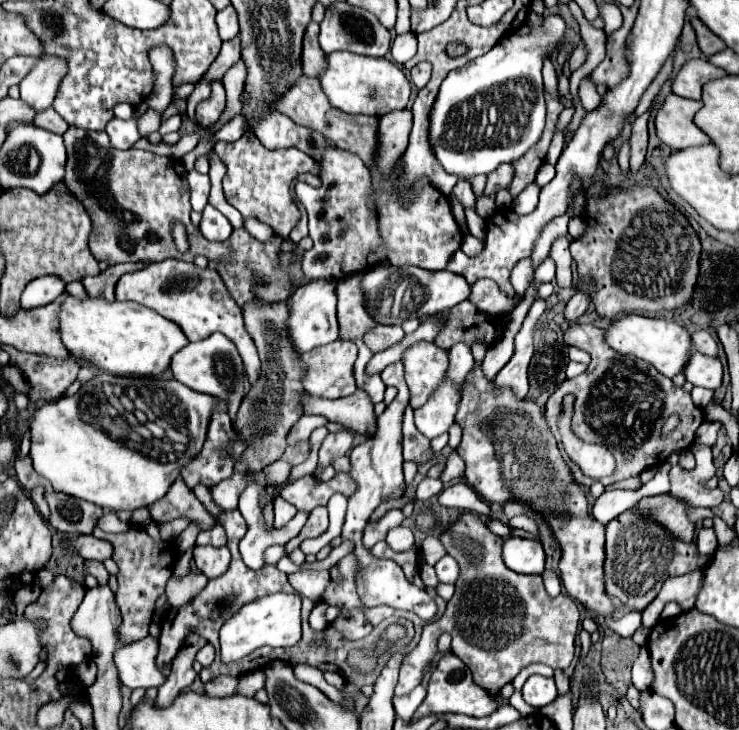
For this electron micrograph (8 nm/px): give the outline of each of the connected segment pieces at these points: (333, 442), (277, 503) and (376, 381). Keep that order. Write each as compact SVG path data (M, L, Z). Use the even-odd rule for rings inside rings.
M337 432L337 434L329 434L325 438L325 442L319 448L319 464L317 464L317 470L313 472L315 482L321 482L317 478L317 472L321 472L323 468L327 468L335 458L345 456L353 448L353 438L355 436L351 432Z
M281 496L274 499L274 528L279 529L283 524L287 524L297 513L297 509L283 500Z
M353 340L359 348L359 356L357 356L357 362L355 362L355 378L357 378L357 386L363 386L363 390L371 396L371 402L373 404L379 404L383 402L383 394L385 394L385 384L383 380L377 376L377 374L367 374L365 368L367 368L367 362L371 360L373 352L365 346L363 340Z

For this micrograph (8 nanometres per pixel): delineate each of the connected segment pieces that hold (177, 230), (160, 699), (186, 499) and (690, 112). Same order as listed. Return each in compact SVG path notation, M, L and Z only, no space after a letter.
M173 224L173 238L175 238L175 244L181 252L187 250L187 234L185 234L185 228L183 224Z
M197 634L187 636L183 648L179 650L179 654L173 660L171 676L165 680L163 686L159 686L159 694L155 698L157 708L167 708L175 700L175 696L179 696L183 690L187 690L193 684L193 680L197 678L197 672L193 670L191 664L195 660L197 650L205 644L207 644L207 640Z
M177 478L169 492L161 500L151 504L149 510L157 524L175 518L187 518L189 522L197 522L201 531L209 530L213 524L217 524L217 520L207 512L207 508L197 500L193 490L183 484L181 478Z
M675 94L667 96L655 118L655 128L661 142L665 142L673 152L711 142L711 138L693 122L693 116L701 106L703 104L697 100L687 100Z

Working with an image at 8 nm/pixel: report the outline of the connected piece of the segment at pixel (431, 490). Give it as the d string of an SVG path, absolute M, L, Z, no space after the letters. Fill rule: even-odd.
M423 478L419 482L419 486L417 486L417 500L427 502L433 496L437 496L441 490L443 490L443 482L441 480L437 480L437 478Z

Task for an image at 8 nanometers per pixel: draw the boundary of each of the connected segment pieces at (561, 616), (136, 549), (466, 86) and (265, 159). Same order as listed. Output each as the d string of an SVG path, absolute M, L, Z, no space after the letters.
M463 514L445 534L441 534L441 542L459 562L461 574L445 614L423 628L419 644L405 656L395 696L407 696L421 682L421 670L435 658L437 640L443 632L453 636L453 654L469 666L475 684L489 694L497 694L505 684L513 682L519 670L531 662L561 670L571 664L579 610L569 596L559 594L557 598L551 598L545 592L541 576L509 570L501 556L503 538L495 536L479 516Z
M131 526L129 532L125 534L105 534L103 530L95 528L93 536L109 540L113 544L113 560L119 566L119 590L117 590L117 606L123 616L123 624L119 628L119 638L121 642L135 642L141 640L149 634L149 622L153 614L155 600L165 592L165 584L173 574L175 566L175 556L177 550L173 544L157 544L143 528Z
M559 14L545 16L541 28L529 26L529 32L525 36L505 36L487 54L465 64L463 70L459 68L449 72L449 76L441 84L435 108L431 112L429 132L433 152L447 172L457 174L463 180L469 180L477 174L491 174L499 164L515 162L519 156L523 156L531 146L539 142L545 128L545 92L541 68L545 58L549 58L565 40L565 30L567 24Z
M243 136L231 144L217 142L215 154L221 158L221 162L227 168L223 176L223 192L225 192L227 202L233 208L237 208L245 218L253 216L259 222L269 224L277 234L287 238L291 228L295 228L295 224L301 218L301 212L289 194L291 182L303 172L317 174L319 164L295 148L267 150L263 148L263 144L259 144L255 136Z

